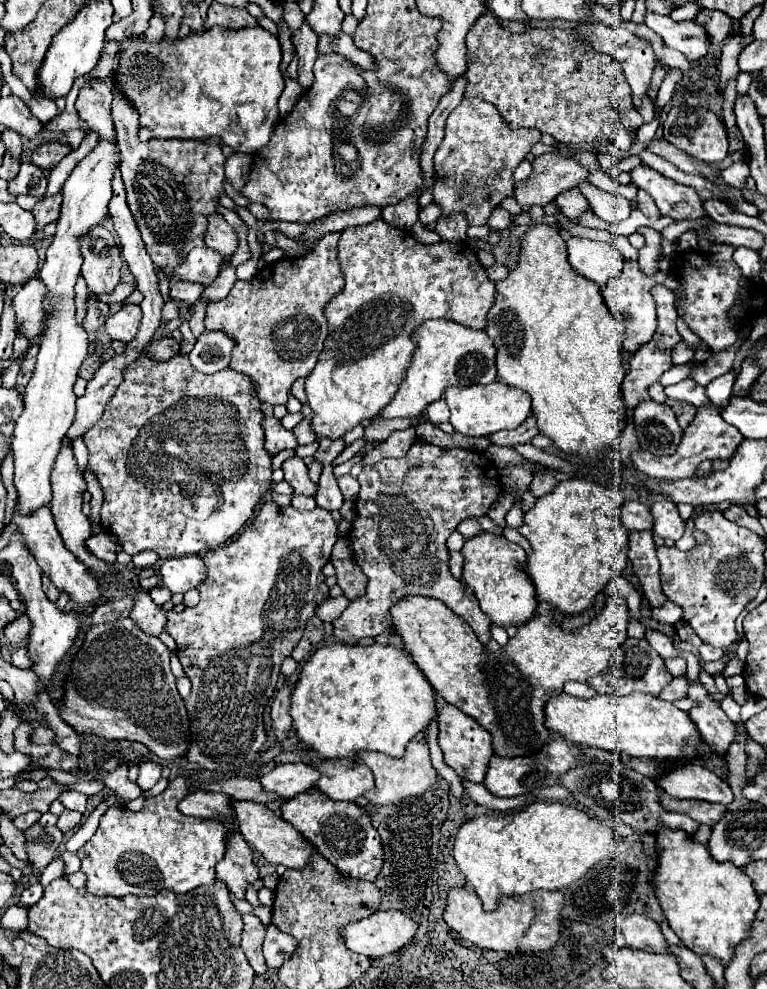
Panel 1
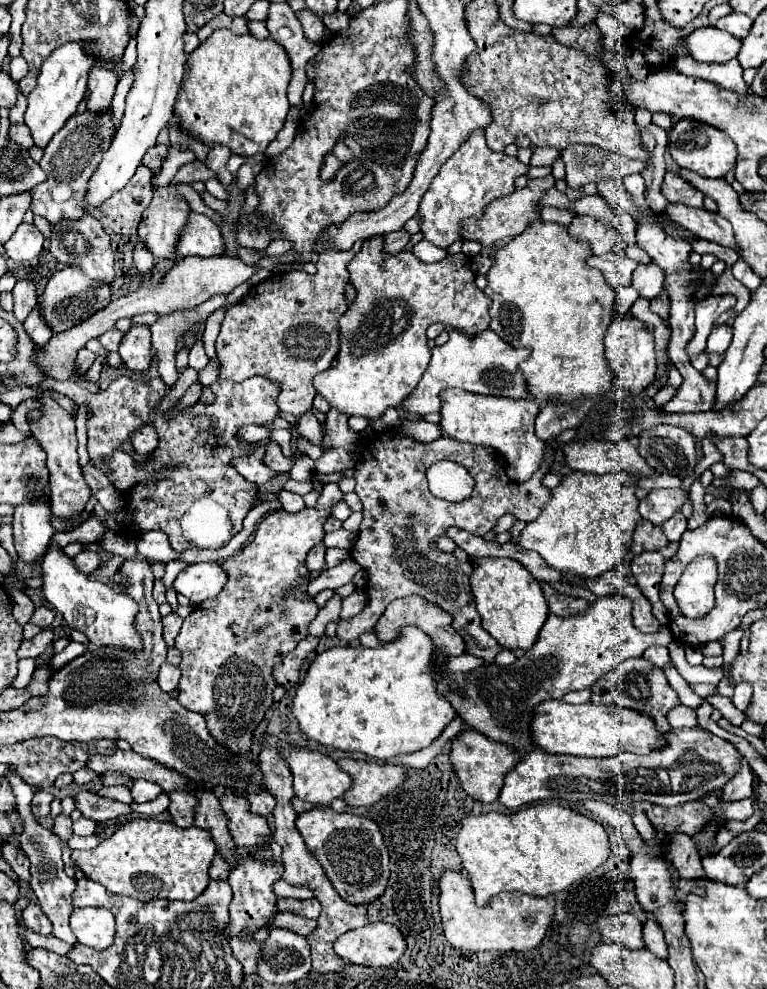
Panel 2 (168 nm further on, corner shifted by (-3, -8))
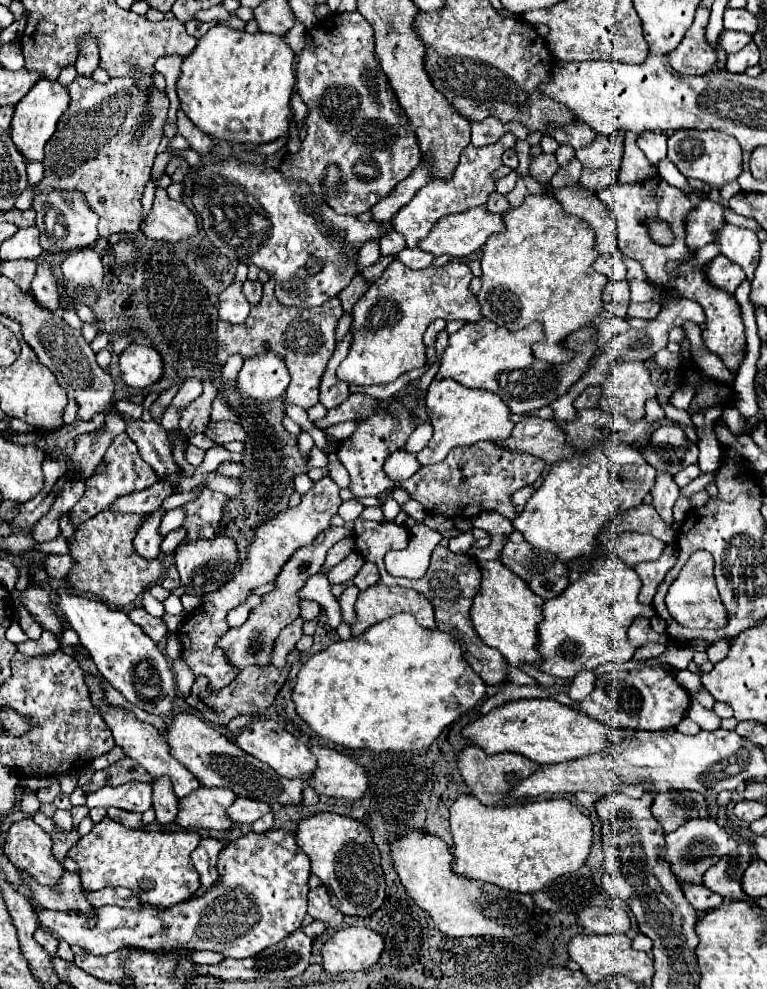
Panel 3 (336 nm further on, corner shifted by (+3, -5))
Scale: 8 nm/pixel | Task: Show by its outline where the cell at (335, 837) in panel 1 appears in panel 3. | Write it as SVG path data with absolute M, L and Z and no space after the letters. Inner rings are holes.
M314 814L300 822L296 832L298 846L308 854L312 872L330 892L330 904L346 916L372 916L384 904L384 872L380 852L372 842L370 830L352 818L338 814Z

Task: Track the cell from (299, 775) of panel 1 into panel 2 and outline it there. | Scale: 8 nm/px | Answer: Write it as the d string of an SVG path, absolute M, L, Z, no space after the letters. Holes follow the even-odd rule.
M260 791L260 793L250 793L248 795L248 801L250 801L250 809L258 815L270 815L272 809L274 809L274 795L270 791Z

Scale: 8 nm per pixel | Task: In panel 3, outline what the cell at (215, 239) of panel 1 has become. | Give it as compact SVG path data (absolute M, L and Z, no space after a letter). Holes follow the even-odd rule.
M156 190L152 210L144 218L140 230L152 240L180 242L194 236L198 224L196 216L182 202L170 200L166 190Z

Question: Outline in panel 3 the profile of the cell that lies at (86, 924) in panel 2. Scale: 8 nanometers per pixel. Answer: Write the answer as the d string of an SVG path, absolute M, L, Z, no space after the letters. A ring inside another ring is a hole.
M266 830L266 832L248 832L240 838L232 840L222 852L218 860L218 884L208 888L202 896L192 896L186 902L180 902L170 908L158 908L142 904L138 910L118 908L118 906L102 906L96 910L98 924L94 928L86 928L86 916L82 914L66 914L66 912L52 912L42 910L37 914L42 928L56 932L58 938L66 940L70 946L80 946L90 950L96 956L110 954L118 948L140 948L140 950L154 950L154 952L178 952L178 950L212 950L222 954L224 958L248 958L264 948L284 940L294 930L302 926L306 916L306 894L308 894L308 878L310 878L310 860L298 848L296 838L292 832L286 830Z

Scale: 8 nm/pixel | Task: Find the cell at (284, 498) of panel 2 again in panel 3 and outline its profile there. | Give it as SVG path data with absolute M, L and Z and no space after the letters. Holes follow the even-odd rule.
M216 472L208 474L204 478L204 484L208 484L210 490L216 490L216 492L222 492L228 496L228 492L238 492L240 486L238 486L238 478L228 478L228 476L218 476Z

